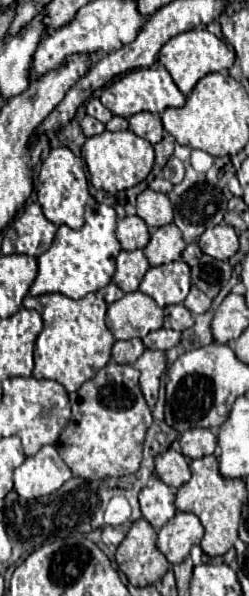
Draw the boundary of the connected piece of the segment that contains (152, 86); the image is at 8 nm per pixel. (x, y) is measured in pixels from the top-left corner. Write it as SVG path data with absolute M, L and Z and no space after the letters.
M159 64L159 66L151 66L151 68L141 68L141 70L133 70L129 74L123 74L121 78L113 80L107 88L103 88L101 94L101 102L103 106L107 106L113 114L129 118L137 112L163 112L165 108L179 108L185 104L185 96L181 94L181 90L175 86L171 74Z

